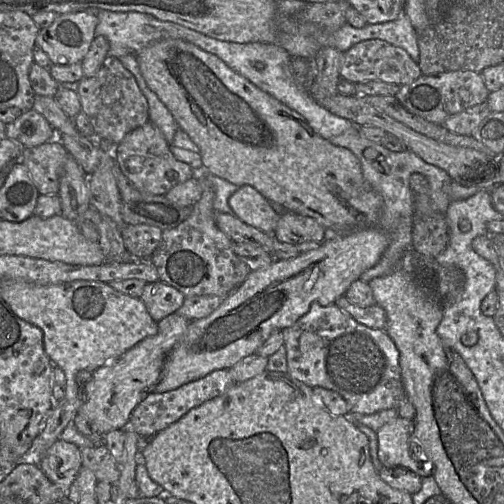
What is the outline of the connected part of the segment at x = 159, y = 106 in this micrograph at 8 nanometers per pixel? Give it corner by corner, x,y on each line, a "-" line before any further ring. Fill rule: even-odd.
130,53
118,59
120,59
124,67
133,74
141,92
147,99
149,106
149,121
158,127
167,143
171,145
175,133
179,129
173,115
163,105
157,95
147,86
140,72
136,56
-
132,60
136,60
136,63

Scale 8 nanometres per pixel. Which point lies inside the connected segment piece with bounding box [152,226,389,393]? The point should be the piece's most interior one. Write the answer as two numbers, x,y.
271,299

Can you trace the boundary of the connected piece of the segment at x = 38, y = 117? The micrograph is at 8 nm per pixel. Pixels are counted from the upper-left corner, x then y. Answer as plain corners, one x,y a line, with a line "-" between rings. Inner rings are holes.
32,109
23,111
15,121
6,124
3,137
15,141
22,148
32,148
55,139
57,133
43,115

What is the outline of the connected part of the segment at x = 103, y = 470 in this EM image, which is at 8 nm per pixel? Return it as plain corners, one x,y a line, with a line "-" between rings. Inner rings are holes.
102,446
79,448
82,465
90,469
98,481
116,484
121,475
121,467
115,463
107,448

